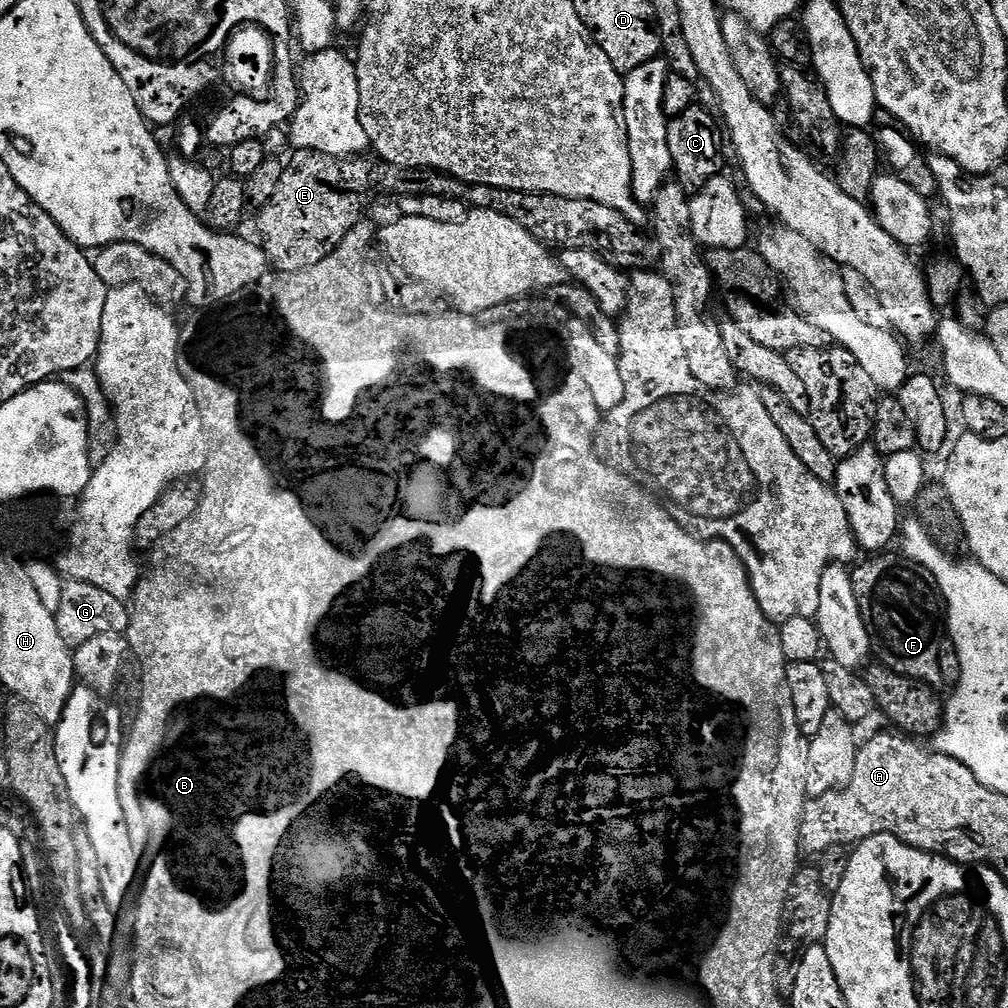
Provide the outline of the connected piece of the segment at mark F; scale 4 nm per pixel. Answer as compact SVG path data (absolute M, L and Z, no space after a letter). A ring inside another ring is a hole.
M876 554L871 558L864 558L868 560L862 561L861 559L851 569L854 598L858 600L860 617L870 634L875 659L898 674L917 680L919 684L943 685L944 679L942 670L938 666L938 654L940 653L942 629L946 624L946 605L941 597L938 582L934 574L930 574L930 570L926 570L918 562L909 560L907 556L888 555Z

